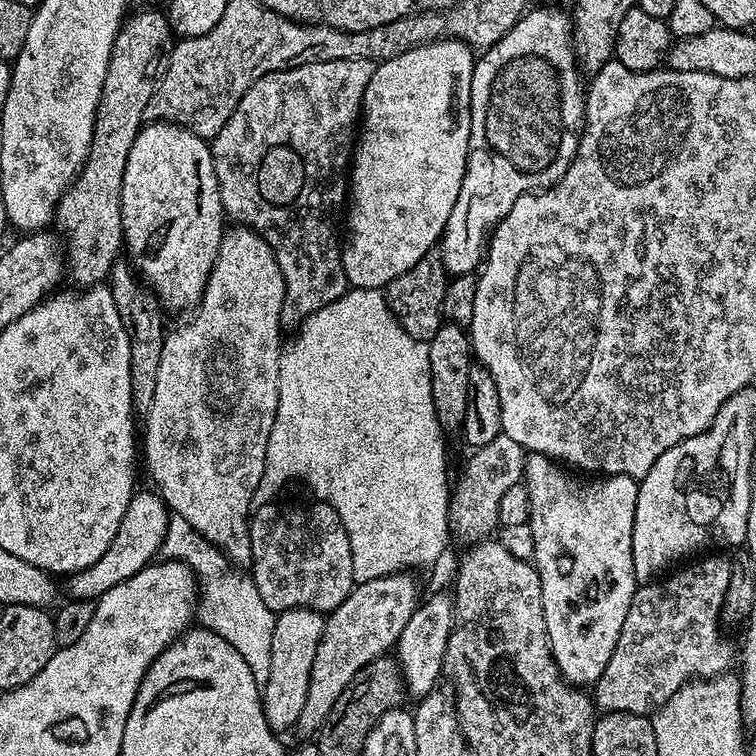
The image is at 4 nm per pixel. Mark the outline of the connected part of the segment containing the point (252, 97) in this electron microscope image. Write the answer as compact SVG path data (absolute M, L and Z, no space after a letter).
M331 60L330 62L310 62L306 68L308 72L320 72L321 88L315 88L312 84L299 84L296 81L297 69L284 68L281 72L271 72L262 78L255 80L250 90L242 94L236 109L230 114L230 118L218 130L218 134L212 137L210 147L212 149L212 161L214 162L214 174L218 178L218 190L222 194L222 206L224 215L229 221L237 225L251 228L257 232L270 246L270 250L276 255L278 266L282 270L284 279L284 301L280 311L281 325L299 326L304 319L334 302L341 294L348 291L350 285L344 273L344 258L342 255L342 213L346 208L346 177L350 172L350 161L354 155L354 141L358 136L358 117L362 112L364 102L364 91L372 77L374 64L371 60Z

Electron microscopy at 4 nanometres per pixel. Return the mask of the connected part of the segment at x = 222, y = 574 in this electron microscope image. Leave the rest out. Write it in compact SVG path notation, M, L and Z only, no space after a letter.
M175 514L168 517L162 552L167 559L177 560L191 570L198 585L199 607L204 607L208 615L207 627L226 638L226 642L230 642L242 658L246 658L246 666L250 666L256 683L262 686L266 678L270 678L270 642L274 642L277 613L262 602L262 594L258 594L258 586L251 575L244 570L234 570L219 548L214 547L201 532L194 530L186 518Z

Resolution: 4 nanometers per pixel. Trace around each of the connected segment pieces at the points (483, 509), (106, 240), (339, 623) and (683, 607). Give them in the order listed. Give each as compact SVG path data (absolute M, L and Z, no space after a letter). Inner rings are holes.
M503 432L484 446L473 449L470 455L454 488L448 510L453 534L466 544L477 543L497 529L498 505L510 486L521 483L527 460L525 449Z
M163 11L136 12L131 16L132 13L121 23L120 32L112 47L112 57L106 70L100 101L96 107L92 144L88 148L87 156L76 179L70 183L56 204L54 222L58 224L61 230L59 233L67 246L66 268L77 283L76 286L80 288L95 287L103 283L111 275L112 267L119 259L119 252L121 255L124 238L124 227L121 222L121 192L126 158L130 158L130 146L134 146L134 138L145 123L146 102L150 102L150 94L156 88L157 79L174 43L172 25L169 24L168 17Z
M396 572L392 576L359 581L349 596L333 612L327 613L322 638L314 654L314 666L310 666L306 702L294 726L304 738L312 738L319 733L330 710L334 710L334 702L338 702L338 694L350 686L358 670L395 649L396 639L402 634L406 622L410 622L410 614L414 614L418 603L416 584L408 576L411 575Z
M708 556L681 572L668 574L673 576L665 575L637 587L610 662L594 685L597 709L648 714L693 678L733 671L737 649L720 633L731 569L731 559Z

